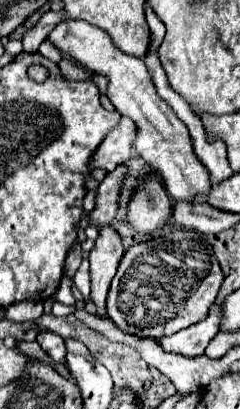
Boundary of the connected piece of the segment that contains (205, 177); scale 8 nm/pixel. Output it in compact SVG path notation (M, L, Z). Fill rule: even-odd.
M62 21L52 29L48 39L64 55L78 61L86 71L106 75L110 79L108 99L120 115L130 117L136 123L138 137L134 141L134 149L164 179L168 193L176 201L202 201L210 191L210 173L192 149L188 127L174 115L172 107L156 93L156 87L146 71L144 61L118 51L112 39L102 29L86 21Z

